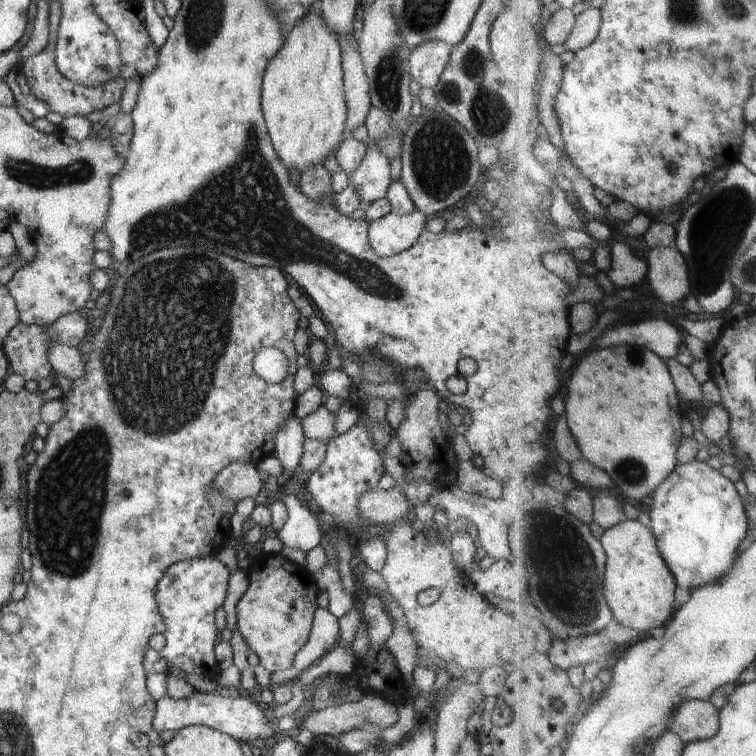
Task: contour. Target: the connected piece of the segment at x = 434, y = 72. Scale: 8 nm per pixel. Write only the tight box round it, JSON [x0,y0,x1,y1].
[409,41,453,89]

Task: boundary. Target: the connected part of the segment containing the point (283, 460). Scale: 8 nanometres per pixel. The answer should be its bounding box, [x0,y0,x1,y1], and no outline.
[274,416,305,479]

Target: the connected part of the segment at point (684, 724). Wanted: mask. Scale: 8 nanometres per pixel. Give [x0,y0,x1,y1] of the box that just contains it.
[672,700,721,744]

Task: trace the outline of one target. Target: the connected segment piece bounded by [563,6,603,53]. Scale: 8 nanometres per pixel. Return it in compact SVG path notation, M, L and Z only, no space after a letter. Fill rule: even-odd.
M588 6L584 12L579 14L574 32L565 42L563 49L577 53L579 50L588 48L598 40L603 25L601 9Z

